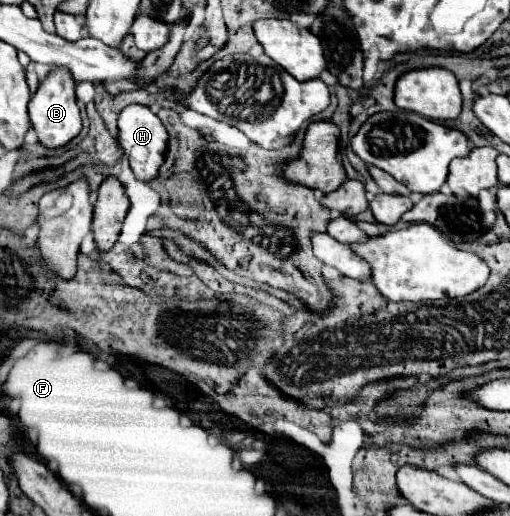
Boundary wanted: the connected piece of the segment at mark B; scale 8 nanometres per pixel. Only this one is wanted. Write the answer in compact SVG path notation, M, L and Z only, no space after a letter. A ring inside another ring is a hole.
M53 66L51 72L39 82L39 88L29 102L29 118L33 128L37 130L39 142L45 144L47 148L65 146L73 136L79 134L81 116L79 116L77 98L75 98L75 80L69 74L69 70Z

